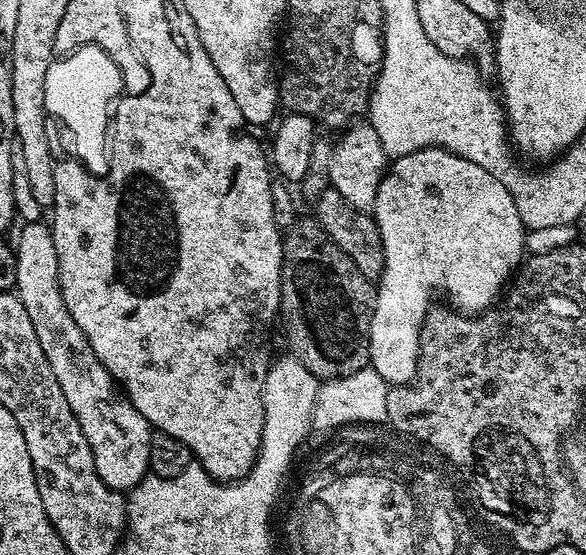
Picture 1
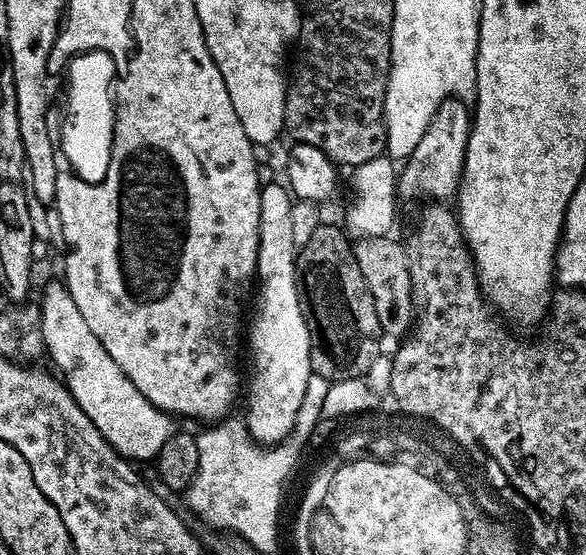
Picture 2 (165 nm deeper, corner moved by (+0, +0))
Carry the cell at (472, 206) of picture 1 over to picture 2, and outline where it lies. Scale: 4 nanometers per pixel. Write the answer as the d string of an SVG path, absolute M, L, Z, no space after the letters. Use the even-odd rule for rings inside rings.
M449 98L440 103L426 126L426 134L418 138L418 146L414 146L407 160L403 161L398 172L398 196L401 201L448 202L455 197L464 170L464 151L470 127L469 105L467 108L459 100Z

